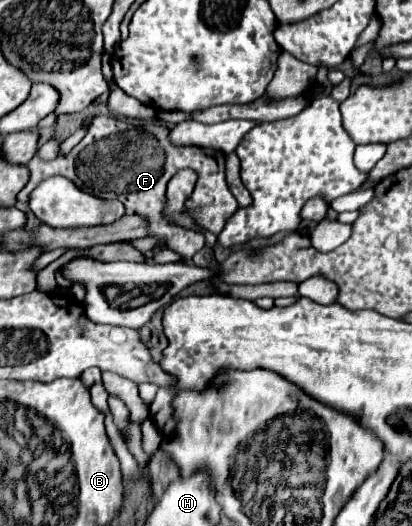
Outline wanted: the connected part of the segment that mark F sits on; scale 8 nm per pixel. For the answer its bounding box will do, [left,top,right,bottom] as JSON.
[18,115,238,263]

